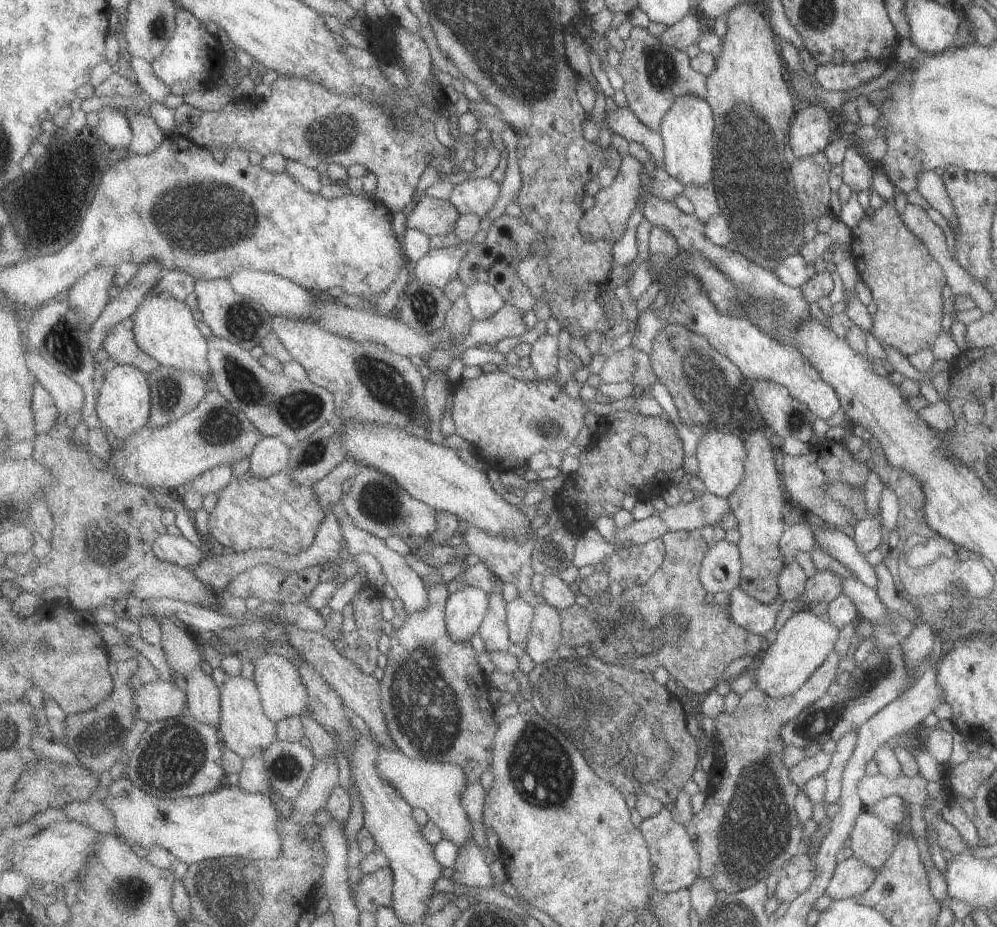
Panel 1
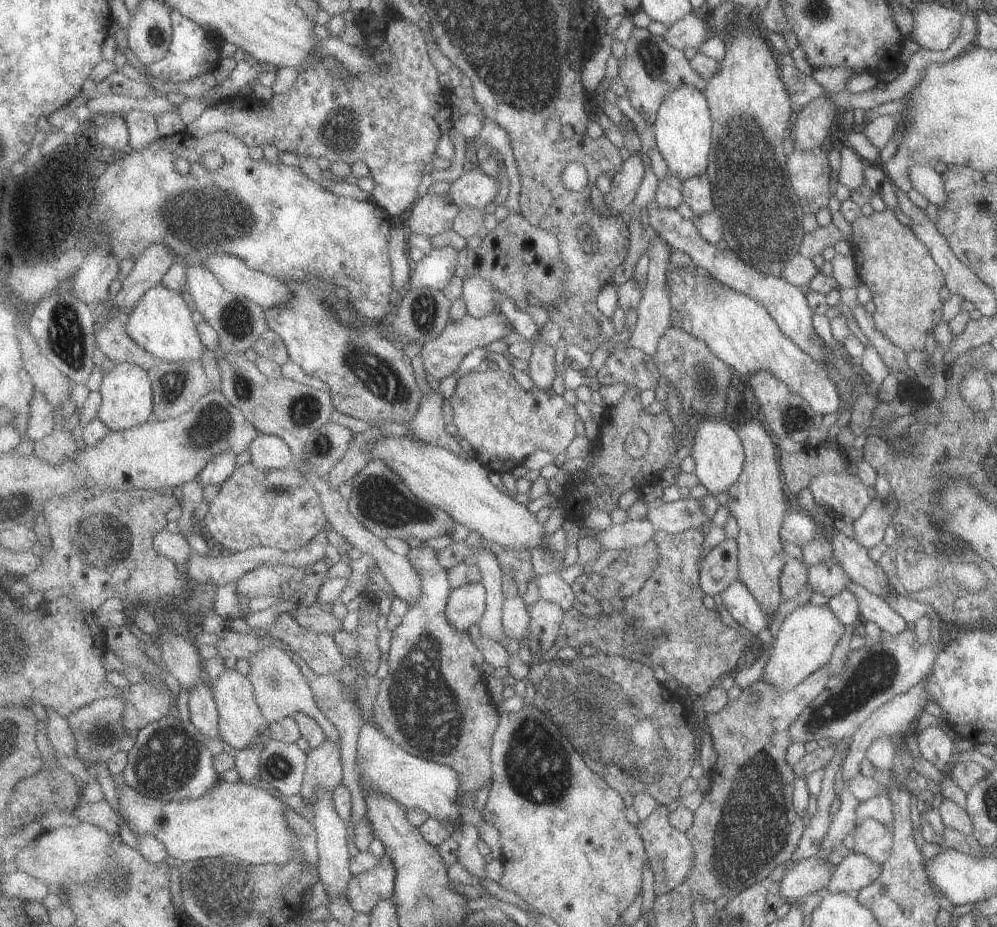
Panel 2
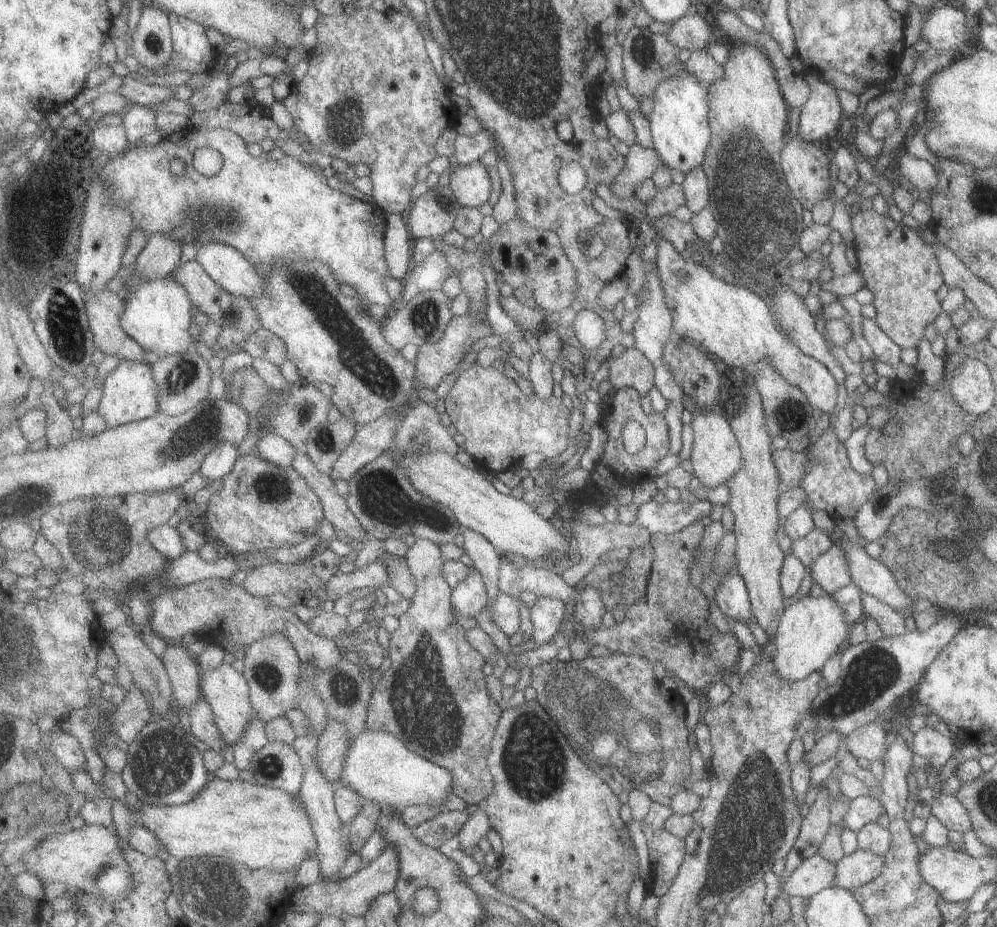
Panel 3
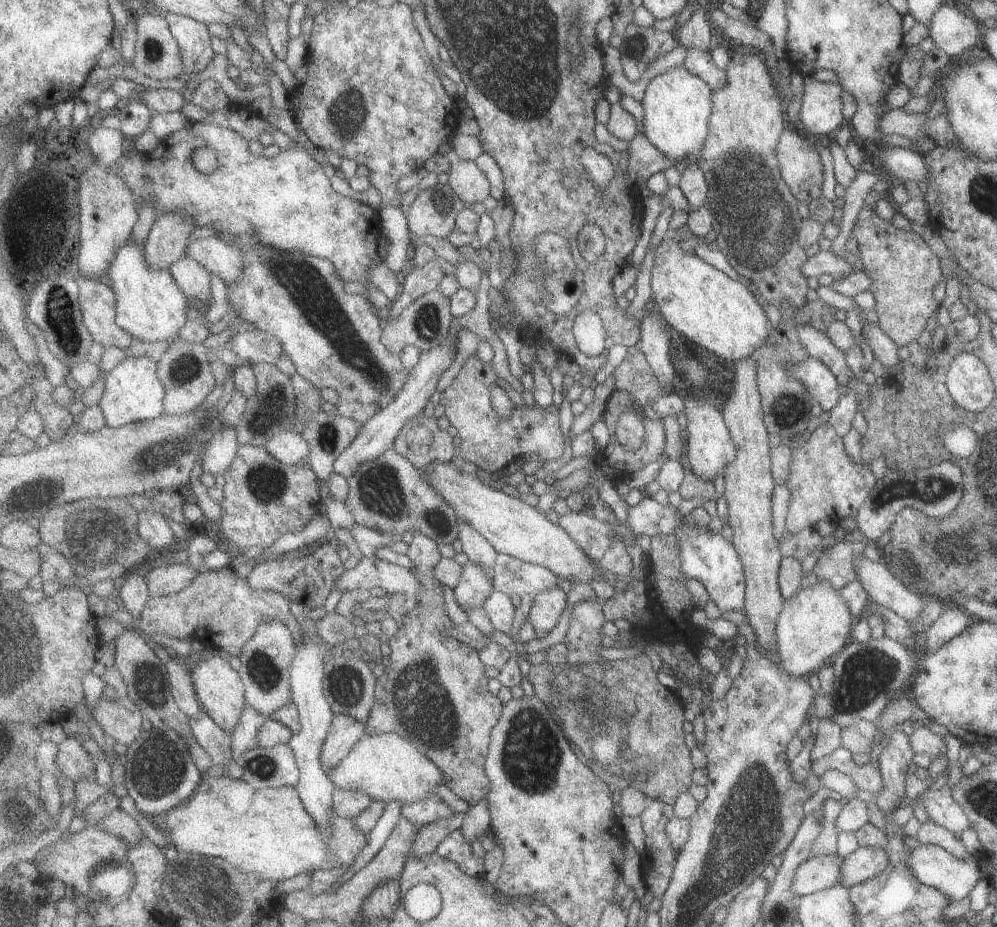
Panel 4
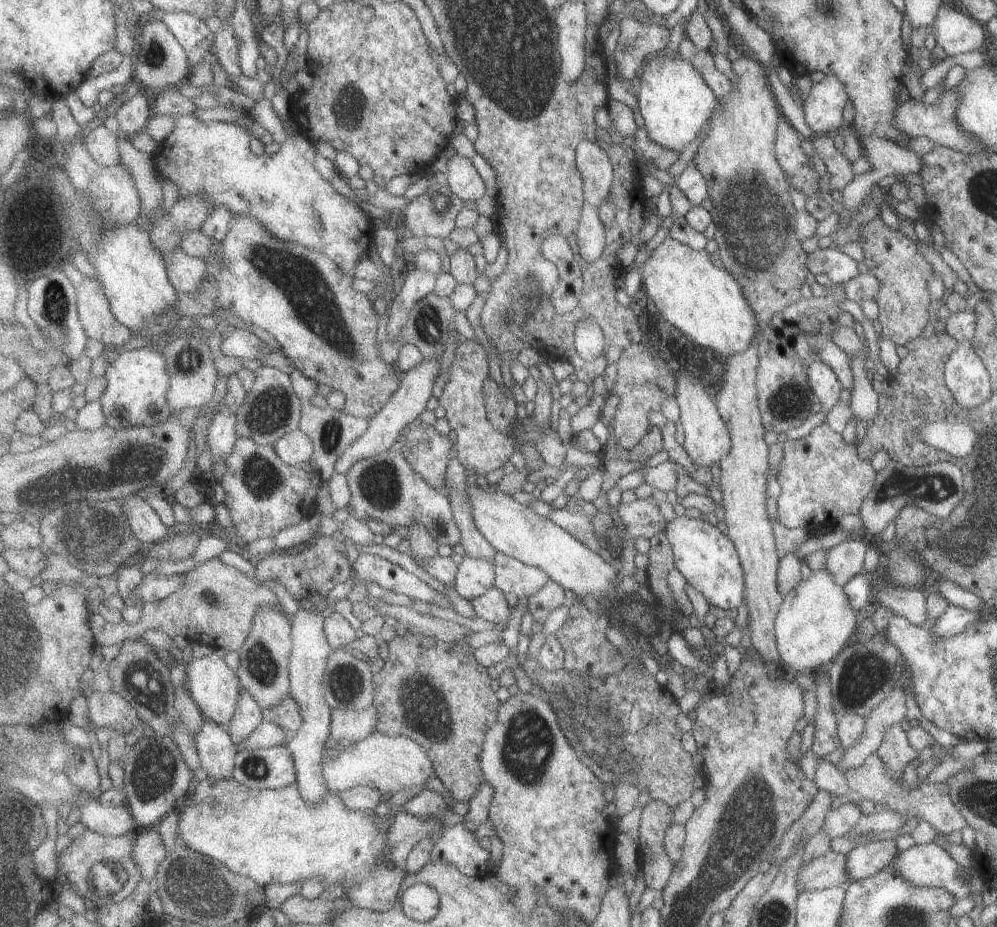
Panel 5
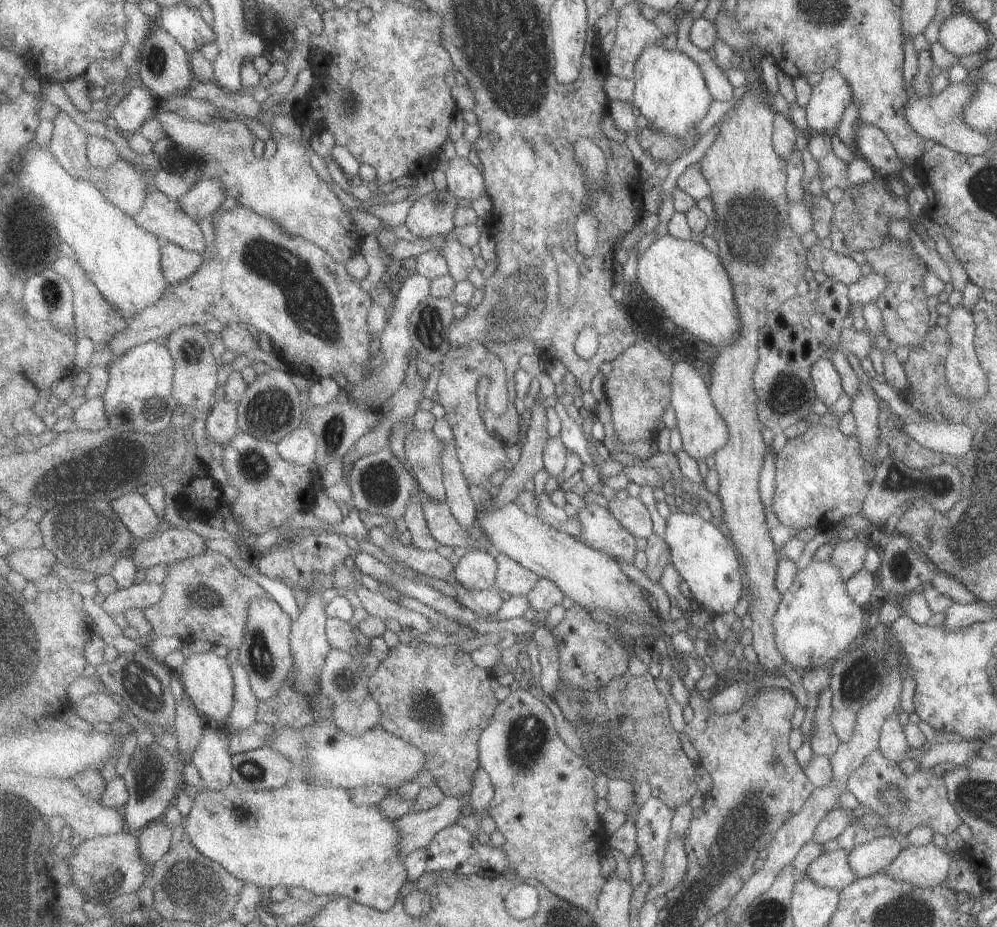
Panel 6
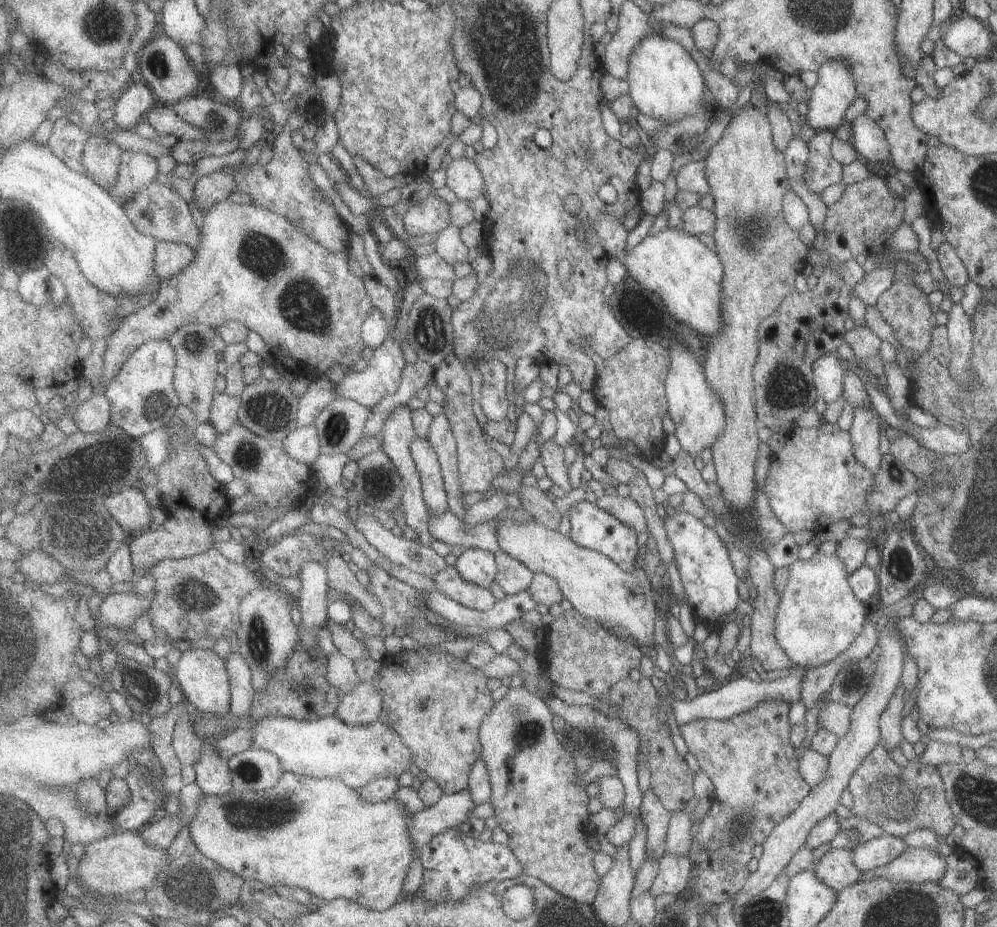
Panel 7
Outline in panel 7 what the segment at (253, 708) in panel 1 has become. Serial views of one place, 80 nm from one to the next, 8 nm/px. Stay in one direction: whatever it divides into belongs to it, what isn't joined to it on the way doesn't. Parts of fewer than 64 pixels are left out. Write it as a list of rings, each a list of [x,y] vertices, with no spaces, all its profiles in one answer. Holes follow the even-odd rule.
[[[194,646],[183,652],[176,666],[172,668],[173,678],[178,682],[186,704],[198,712],[223,715],[231,711],[230,674],[227,672],[226,660],[217,656],[212,649]]]

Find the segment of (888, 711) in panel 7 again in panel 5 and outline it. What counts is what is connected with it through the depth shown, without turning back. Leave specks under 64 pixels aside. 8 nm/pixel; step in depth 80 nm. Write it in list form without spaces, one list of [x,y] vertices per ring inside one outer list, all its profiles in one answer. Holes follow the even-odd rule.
[[[891,724],[885,728],[881,743],[874,754],[885,766],[885,772],[895,774],[895,778],[902,778],[902,771],[909,761],[917,758],[918,753],[909,746],[905,732],[898,724]]]

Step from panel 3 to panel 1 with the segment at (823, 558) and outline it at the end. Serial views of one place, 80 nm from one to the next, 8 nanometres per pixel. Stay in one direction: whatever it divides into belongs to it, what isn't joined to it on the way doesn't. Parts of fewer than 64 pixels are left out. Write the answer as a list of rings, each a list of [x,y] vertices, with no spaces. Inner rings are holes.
[[[819,571],[808,579],[805,592],[798,603],[795,603],[795,611],[801,611],[801,607],[808,609],[811,602],[825,602],[829,604],[842,593],[842,576],[831,571]]]

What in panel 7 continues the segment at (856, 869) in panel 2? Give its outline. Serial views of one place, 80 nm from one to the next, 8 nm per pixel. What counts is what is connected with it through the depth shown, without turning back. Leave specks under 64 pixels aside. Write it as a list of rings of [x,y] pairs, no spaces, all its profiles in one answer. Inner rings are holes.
[[[881,834],[863,843],[856,843],[851,852],[853,865],[859,872],[867,872],[894,860],[905,850],[905,842],[901,837]]]

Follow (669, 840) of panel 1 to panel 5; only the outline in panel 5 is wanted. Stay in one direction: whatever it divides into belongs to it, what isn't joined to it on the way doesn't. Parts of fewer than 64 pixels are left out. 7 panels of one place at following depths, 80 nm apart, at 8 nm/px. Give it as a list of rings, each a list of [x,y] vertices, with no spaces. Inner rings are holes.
[[[651,799],[645,806],[639,828],[641,875],[648,889],[663,891],[670,882],[675,864],[666,849],[667,830],[674,824],[674,809]]]

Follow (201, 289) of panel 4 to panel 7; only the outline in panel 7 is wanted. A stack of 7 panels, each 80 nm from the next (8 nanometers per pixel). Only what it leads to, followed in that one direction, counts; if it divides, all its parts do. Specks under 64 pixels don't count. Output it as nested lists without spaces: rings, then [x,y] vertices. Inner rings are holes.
[[[158,241],[156,248],[156,270],[164,279],[170,279],[181,273],[195,260],[196,250],[191,246],[174,243],[173,241]]]

